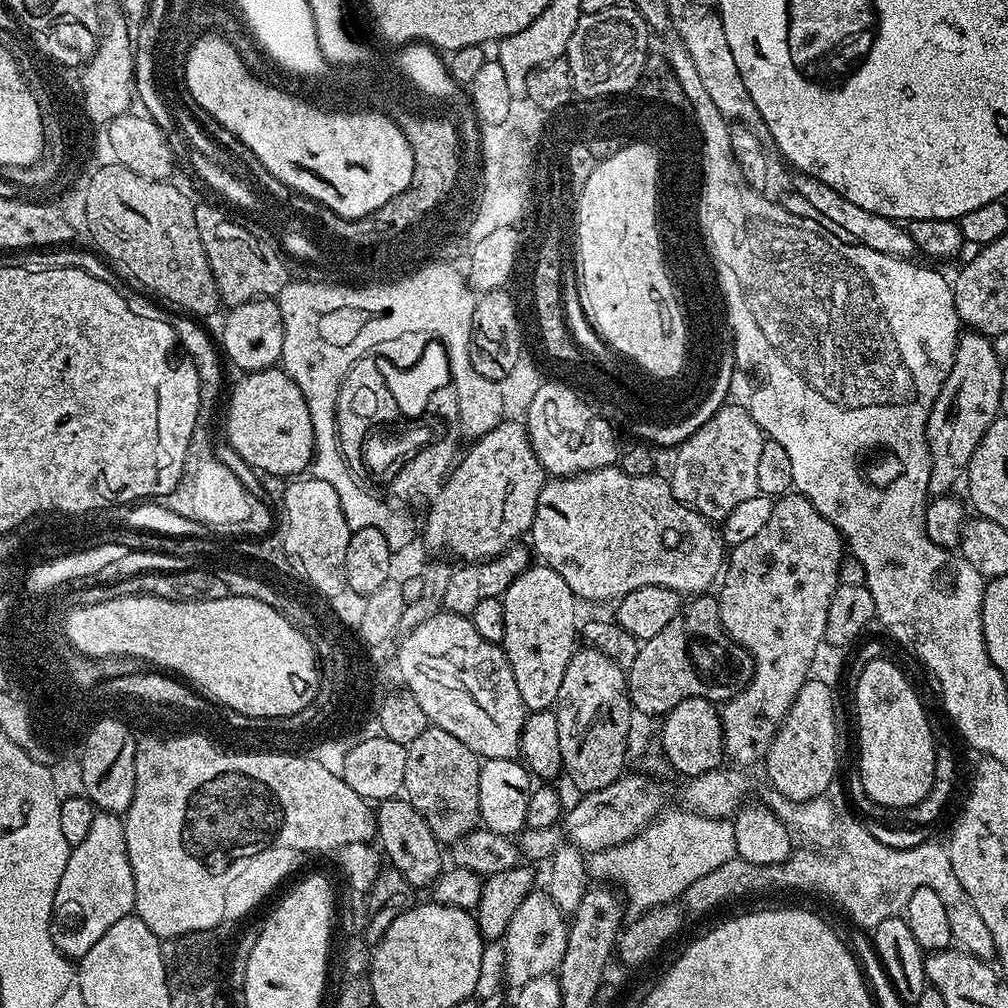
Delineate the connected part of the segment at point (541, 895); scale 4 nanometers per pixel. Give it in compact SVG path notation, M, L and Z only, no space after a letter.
M533 890L529 896L522 898L522 906L514 910L510 926L502 937L504 944L504 976L518 990L539 976L547 976L559 969L568 945L569 921L562 910L555 905L554 899L547 891Z

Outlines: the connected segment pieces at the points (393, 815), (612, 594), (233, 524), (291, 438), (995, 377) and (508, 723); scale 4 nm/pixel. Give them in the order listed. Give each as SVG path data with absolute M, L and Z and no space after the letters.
M404 798L379 801L375 813L378 844L387 863L397 868L406 878L406 882L412 884L413 889L427 889L442 871L442 863L440 864L442 848L431 832L430 826L426 824L426 819L422 818L418 810Z
M618 466L610 468L599 468L589 472L577 472L574 476L557 476L549 479L545 483L542 494L538 494L538 506L534 510L534 522L530 533L530 548L533 553L541 556L543 563L552 568L563 578L566 586L581 601L584 600L612 600L619 601L621 596L630 594L630 590L641 588L642 586L666 586L681 594L704 594L709 591L712 579L721 575L726 564L726 545L721 529L713 521L708 520L702 514L687 508L678 498L674 498L671 483L664 480L660 474L653 474L646 478L634 478L626 474Z
M204 430L193 434L191 452L182 465L184 477L177 486L174 508L194 522L204 523L212 532L229 532L233 538L263 538L273 531L274 512L267 503L260 501L242 481L236 477L232 468L227 468L216 456L211 456L208 436Z
M283 367L267 368L261 372L250 372L239 377L228 400L228 444L252 468L261 468L272 476L296 478L309 467L316 450L316 431L306 406L302 390L288 377Z
M965 331L956 344L954 366L950 366L950 374L946 382L942 382L942 390L930 410L928 419L928 450L933 453L932 473L928 483L928 495L935 498L949 495L956 483L965 479L970 458L974 458L974 450L978 450L978 442L982 442L982 434L1001 415L1000 399L1002 398L1002 378L1006 368L1000 365L1000 356L989 337L980 332Z
M443 610L428 618L426 622L409 629L403 636L406 637L398 646L394 662L404 672L429 723L454 735L481 759L517 759L520 753L522 726L528 711L522 702L513 668L504 654L503 647L482 638L482 634L474 628L469 617Z

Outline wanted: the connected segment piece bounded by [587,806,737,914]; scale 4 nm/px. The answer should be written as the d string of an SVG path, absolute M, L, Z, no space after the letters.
M684 806L674 809L673 812L668 811L661 811L651 825L641 830L634 838L610 846L601 852L591 853L587 857L587 875L593 881L607 882L619 889L626 897L626 908L629 913L649 912L659 904L673 903L677 898L683 897L690 882L698 882L698 878L710 874L710 870L718 870L722 862L737 859L731 819L715 820L713 816L703 816L701 812L689 810Z

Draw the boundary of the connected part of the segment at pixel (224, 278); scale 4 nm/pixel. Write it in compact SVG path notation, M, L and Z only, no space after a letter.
M197 203L194 207L194 222L198 226L198 238L202 238L221 301L225 305L235 306L261 298L276 298L289 284L288 268L275 242L260 229L263 227L252 222L243 224L227 216L216 204Z

